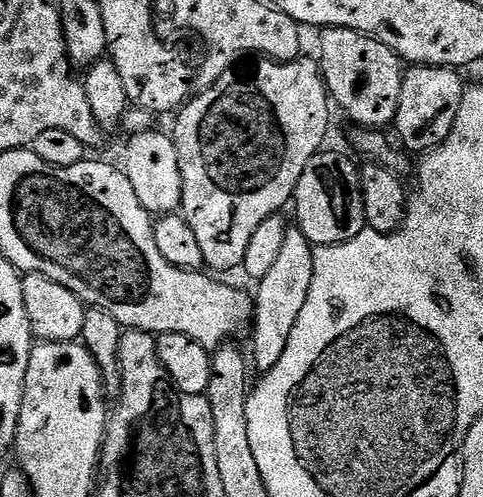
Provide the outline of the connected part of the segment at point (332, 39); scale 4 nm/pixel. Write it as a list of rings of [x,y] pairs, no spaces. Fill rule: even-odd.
[[[328,27],[319,39],[318,62],[334,106],[339,107],[363,129],[387,129],[395,122],[401,85],[405,74],[404,60],[381,41],[360,31]]]

